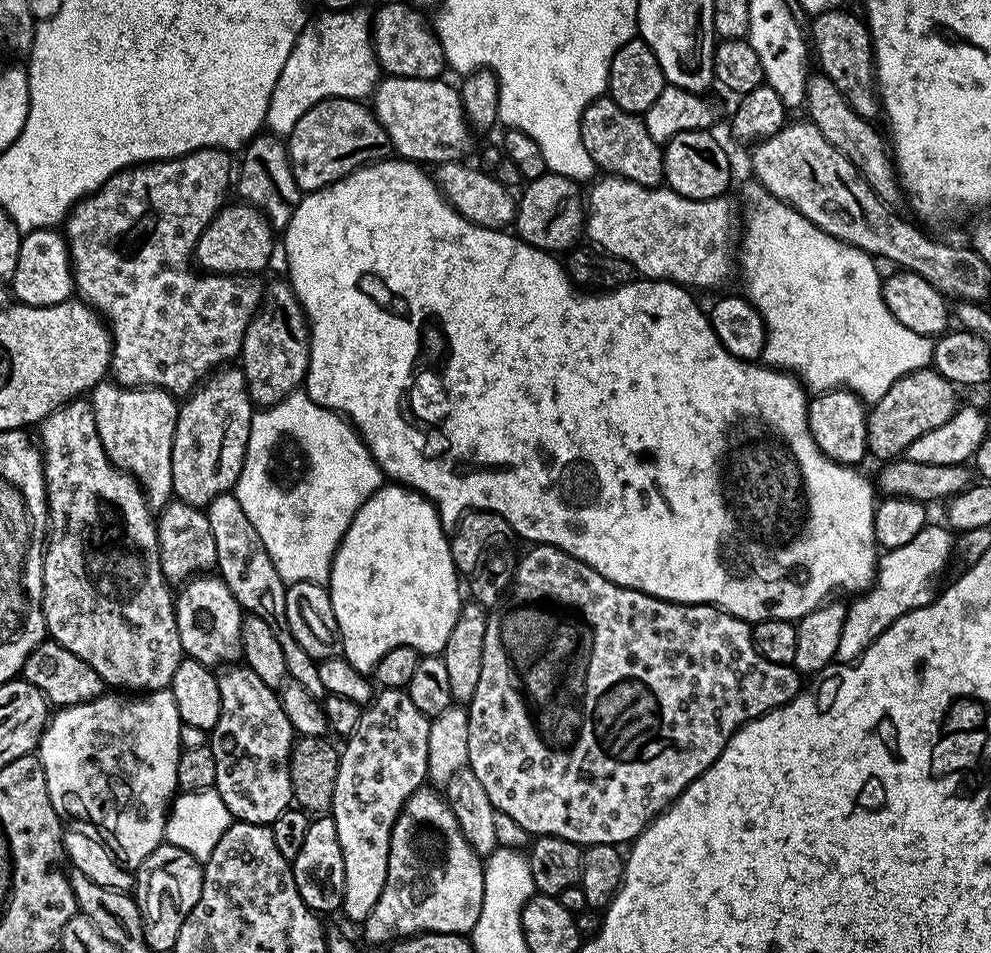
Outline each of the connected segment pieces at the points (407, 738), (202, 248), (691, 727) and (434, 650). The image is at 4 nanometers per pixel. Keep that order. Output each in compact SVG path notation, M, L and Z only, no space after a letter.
M380 688L375 693L371 704L361 711L358 718L358 727L354 729L354 734L343 741L344 749L338 755L336 765L336 781L334 782L334 794L332 795L332 806L330 815L334 826L338 830L338 846L342 846L342 870L344 871L344 889L342 890L342 916L348 920L363 922L372 913L374 906L378 906L378 898L382 898L382 886L386 886L386 870L390 866L390 834L394 830L394 822L402 810L402 806L418 789L425 787L428 780L428 739L430 738L431 719L414 702L410 702L410 694L403 688Z
M243 202L232 203L225 203L198 238L194 260L205 273L244 278L256 274L252 272L262 271L271 262L272 251L278 248L278 240L272 237L272 225L255 206Z
M549 544L529 549L521 560L519 557L515 561L511 587L502 603L488 614L486 646L482 646L482 674L478 677L478 690L474 690L474 698L466 706L470 726L468 767L474 778L482 782L497 813L501 817L509 816L522 831L532 832L533 837L557 836L581 846L624 846L641 836L646 825L673 804L684 789L720 757L726 742L730 742L740 727L793 700L802 690L802 676L791 664L775 664L762 658L752 641L752 624L726 610L713 604L679 604L633 588L623 588L598 574L598 570L586 566L586 562Z
M395 482L379 488L360 507L358 514L354 514L332 559L326 585L334 606L334 618L338 618L342 655L354 670L375 673L382 654L398 646L410 646L426 656L443 653L446 638L450 638L450 630L454 630L454 622L458 622L462 603L462 580L451 560L449 539L449 533L436 513L436 506L419 492Z

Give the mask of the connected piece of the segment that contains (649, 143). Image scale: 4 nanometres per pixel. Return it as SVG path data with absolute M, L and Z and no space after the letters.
M600 96L584 108L580 129L582 142L590 158L594 158L597 169L647 188L655 188L663 181L664 154L661 145L650 138L650 130L646 130L643 119L637 113L622 110L611 96Z

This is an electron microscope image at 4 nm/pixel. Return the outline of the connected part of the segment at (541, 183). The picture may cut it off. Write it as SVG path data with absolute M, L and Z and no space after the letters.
M549 171L542 178L527 181L518 196L515 235L525 240L531 248L540 248L543 252L564 254L575 249L576 239L586 232L586 200L580 188L581 185L569 176L559 176Z

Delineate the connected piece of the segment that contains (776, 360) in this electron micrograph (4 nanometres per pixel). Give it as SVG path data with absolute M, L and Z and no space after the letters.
M750 182L744 188L744 212L742 208L742 232L744 228L744 241L738 244L738 276L744 279L743 295L747 301L756 308L761 320L765 324L765 346L762 360L769 368L779 368L796 377L809 393L819 394L821 392L832 392L835 388L846 388L849 392L855 392L865 402L875 402L902 378L911 372L917 372L919 368L929 367L932 363L933 337L914 334L914 330L906 330L894 314L886 306L886 302L880 293L882 283L882 272L876 269L877 261L872 256L855 248L845 241L832 237L825 230L819 229L809 218L804 217L798 210L792 208L787 202L772 196L763 185L757 182Z

